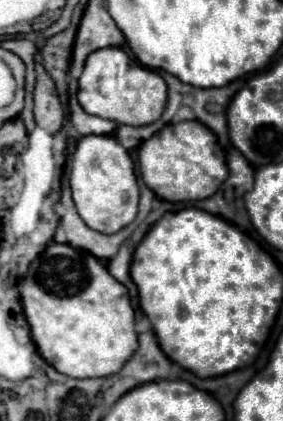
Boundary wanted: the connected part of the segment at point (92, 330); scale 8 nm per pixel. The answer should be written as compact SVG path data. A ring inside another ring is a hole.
M51 242L19 282L21 302L39 354L71 378L117 374L137 350L135 312L127 288L87 250Z

